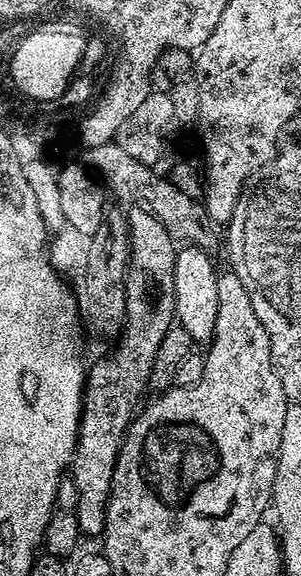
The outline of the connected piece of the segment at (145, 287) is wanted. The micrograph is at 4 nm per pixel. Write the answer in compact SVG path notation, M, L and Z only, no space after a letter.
M132 207L131 213L126 213L127 236L131 240L131 254L127 262L127 277L125 278L125 294L127 295L127 320L123 324L123 331L114 345L115 353L112 356L103 356L95 365L90 365L83 385L83 409L79 419L79 442L75 452L71 455L69 479L75 483L77 504L74 508L75 517L79 523L79 531L84 537L102 537L105 518L107 517L107 503L111 497L111 483L113 470L119 457L119 448L127 436L127 429L132 420L140 411L139 399L143 391L148 391L153 370L153 358L157 358L157 346L161 346L161 338L176 323L175 318L175 291L173 290L173 266L175 265L176 241L157 222L157 218L150 216L143 208Z

